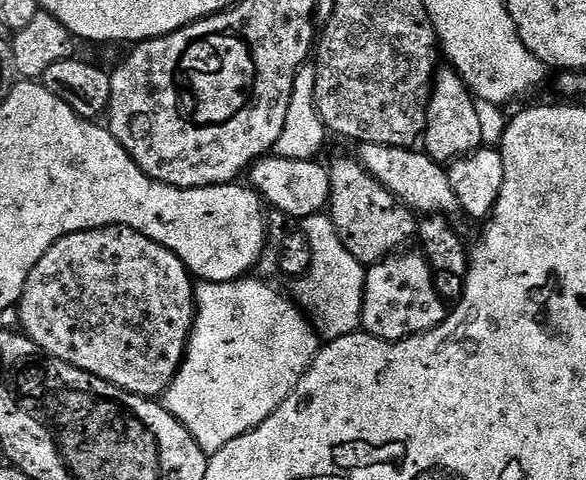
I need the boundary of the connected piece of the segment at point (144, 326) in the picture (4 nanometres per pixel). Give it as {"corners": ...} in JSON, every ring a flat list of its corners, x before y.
{"corners":[[121,225,116,227,97,227,91,231,81,231,66,235,60,241,40,257,36,269,28,273,28,281,24,285,24,293,16,304,18,319,22,322,21,330,26,338,31,339,39,351,45,353,51,360,67,363,69,367,75,367,78,371,88,373,94,379,103,379,114,387,120,387,130,395,141,395,143,397,158,397,170,386,178,368,186,357,186,345,190,341,190,330,194,327,194,288,195,280,173,251,162,247,156,241,144,237,138,231]]}

